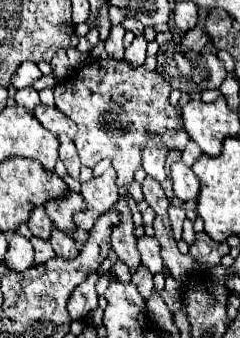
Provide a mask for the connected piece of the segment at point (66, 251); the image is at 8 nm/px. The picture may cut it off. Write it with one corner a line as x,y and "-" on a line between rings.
52,229
52,235
50,235
50,243
52,243
52,247
54,247
54,251
56,251
56,255
58,257
62,257
62,259
74,259
76,255
78,255
78,249
76,249
76,243
64,233
64,231
60,231
60,229

